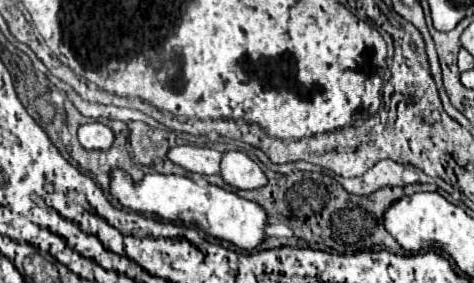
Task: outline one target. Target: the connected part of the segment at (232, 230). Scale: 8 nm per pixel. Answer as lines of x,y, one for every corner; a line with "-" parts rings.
114,169
110,173
110,195
118,199
120,205
126,209
138,213
152,213
172,223
200,227
206,235
226,239
240,249
254,249
266,237
266,213
258,203
246,201
236,193
216,185
198,185
196,181
182,175
148,173
142,177
142,181
136,183
126,171

